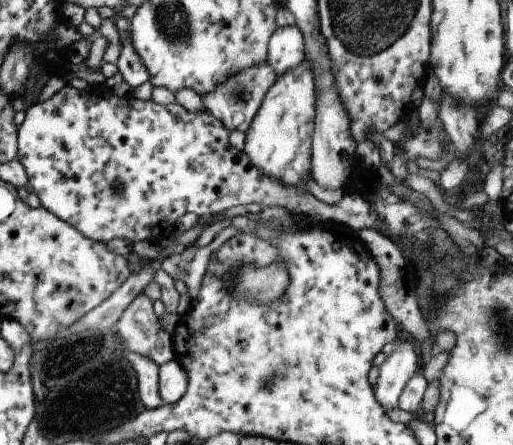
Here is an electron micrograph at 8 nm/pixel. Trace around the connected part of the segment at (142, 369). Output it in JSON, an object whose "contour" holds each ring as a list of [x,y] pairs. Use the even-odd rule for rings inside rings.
{"contour":[[[124,351],[124,359],[128,361],[137,379],[137,390],[146,410],[156,409],[164,403],[158,393],[158,368],[148,357],[142,357],[132,351]]]}

